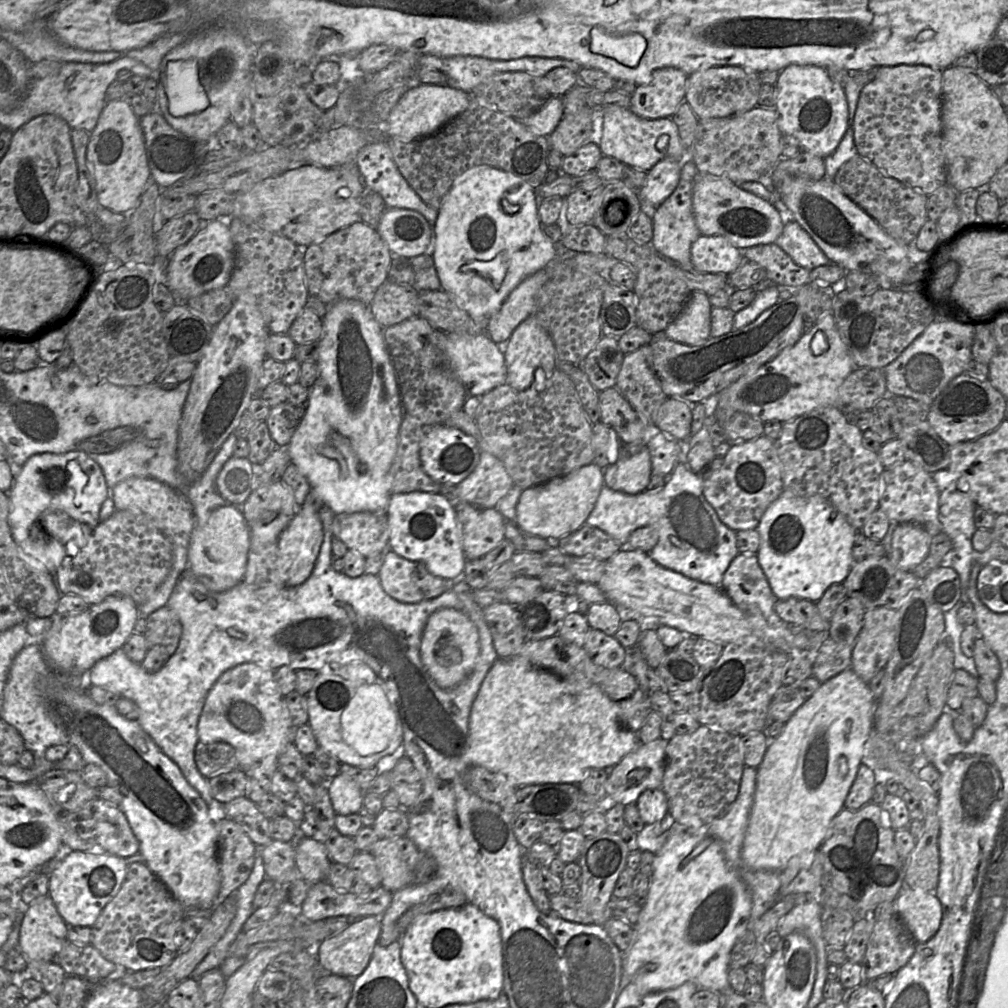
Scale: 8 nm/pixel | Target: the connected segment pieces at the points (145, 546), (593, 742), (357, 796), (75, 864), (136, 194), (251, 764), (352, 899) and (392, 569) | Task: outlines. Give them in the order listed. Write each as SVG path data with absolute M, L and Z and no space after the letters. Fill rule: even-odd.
M116 510L108 519L100 521L94 528L85 523L81 523L81 529L60 529L59 521L46 521L46 528L42 527L47 533L53 535L65 547L66 555L57 568L53 576L53 581L58 587L61 594L75 594L83 598L89 605L95 605L102 602L106 597L111 595L123 595L130 597L137 605L144 603L160 586L168 575L173 559L172 546L170 541L154 528L146 519L137 517L127 510Z
M522 656L501 657L494 662L482 682L477 697L473 703L469 717L468 758L472 765L481 766L487 770L503 775L509 784L516 788L547 783L569 783L579 785L590 771L615 766L622 758L632 752L639 745L637 733L622 726L618 706L602 689L588 679L568 680L563 679L550 671L534 666L528 659Z
M339 773L327 781L327 788L336 814L358 813L363 806L364 791L349 776Z
M65 850L65 856L49 875L48 895L67 925L92 927L103 908L117 895L127 873L125 858L104 851Z
M113 100L106 103L96 127L90 132L86 157L95 178L97 198L101 206L116 213L124 213L129 209L135 209L150 179L152 179L139 119L127 100Z
M242 663L225 671L216 680L216 682L213 684L213 686L209 690L205 698L204 705L197 723L197 736L199 741L204 744L209 744L209 743L218 742L218 741L223 741L230 744L235 749L236 759L239 764L239 769L241 769L248 776L248 778L252 777L252 778L271 779L273 774L278 770L277 762L278 762L279 755L282 753L282 751L285 749L285 747L289 743L293 742L293 732L295 727L292 724L289 710L284 701L284 696L281 694L279 687L276 681L274 680L273 671L274 670L263 669L262 667L260 667L255 663Z
M320 881L310 884L300 914L311 921L342 916L353 920L380 917L391 904L392 896L393 893L381 886L368 895L339 893L327 881Z
M389 549L378 573L386 594L401 603L419 603L443 594L451 581L432 575L426 565L400 557Z

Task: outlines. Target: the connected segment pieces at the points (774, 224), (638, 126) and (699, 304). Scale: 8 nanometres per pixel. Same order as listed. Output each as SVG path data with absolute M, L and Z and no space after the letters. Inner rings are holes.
M711 174L697 176L692 194L693 212L702 235L723 236L740 250L775 243L783 231L785 214L770 202L741 189L728 179Z
M616 105L602 106L603 133L599 148L604 156L610 156L624 164L649 171L664 158L685 161L689 151L683 146L676 124L671 118L645 119L629 108Z
M693 291L679 315L667 326L663 334L686 345L700 345L711 337L711 304L709 296Z

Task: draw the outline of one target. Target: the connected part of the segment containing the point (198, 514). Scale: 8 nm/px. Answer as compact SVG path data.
M231 433L205 472L186 491L186 497L194 507L197 526L203 526L213 510L229 504L216 490L215 482L224 464L233 456L237 441L236 435Z

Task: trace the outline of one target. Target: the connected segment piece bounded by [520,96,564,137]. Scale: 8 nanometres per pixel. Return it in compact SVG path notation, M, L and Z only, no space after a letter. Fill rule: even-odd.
M551 96L535 113L520 120L532 132L540 136L549 136L564 116L562 97Z

